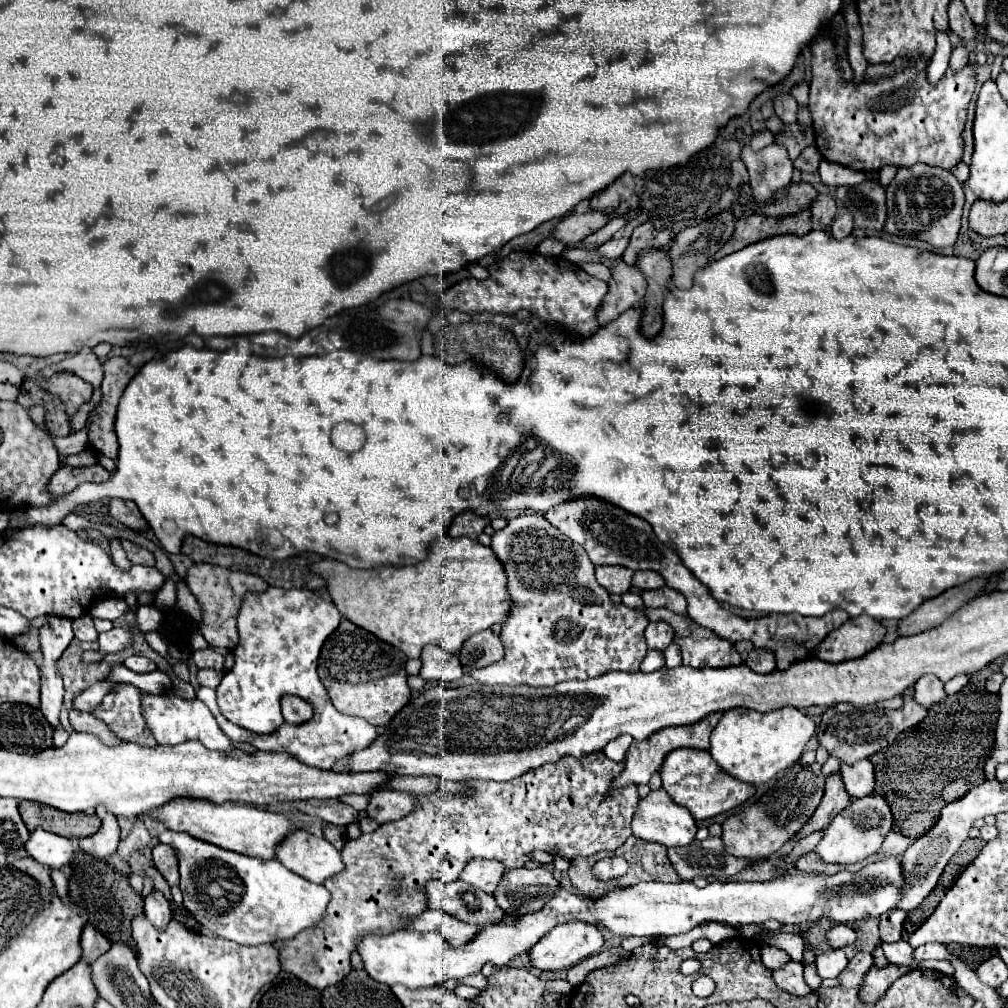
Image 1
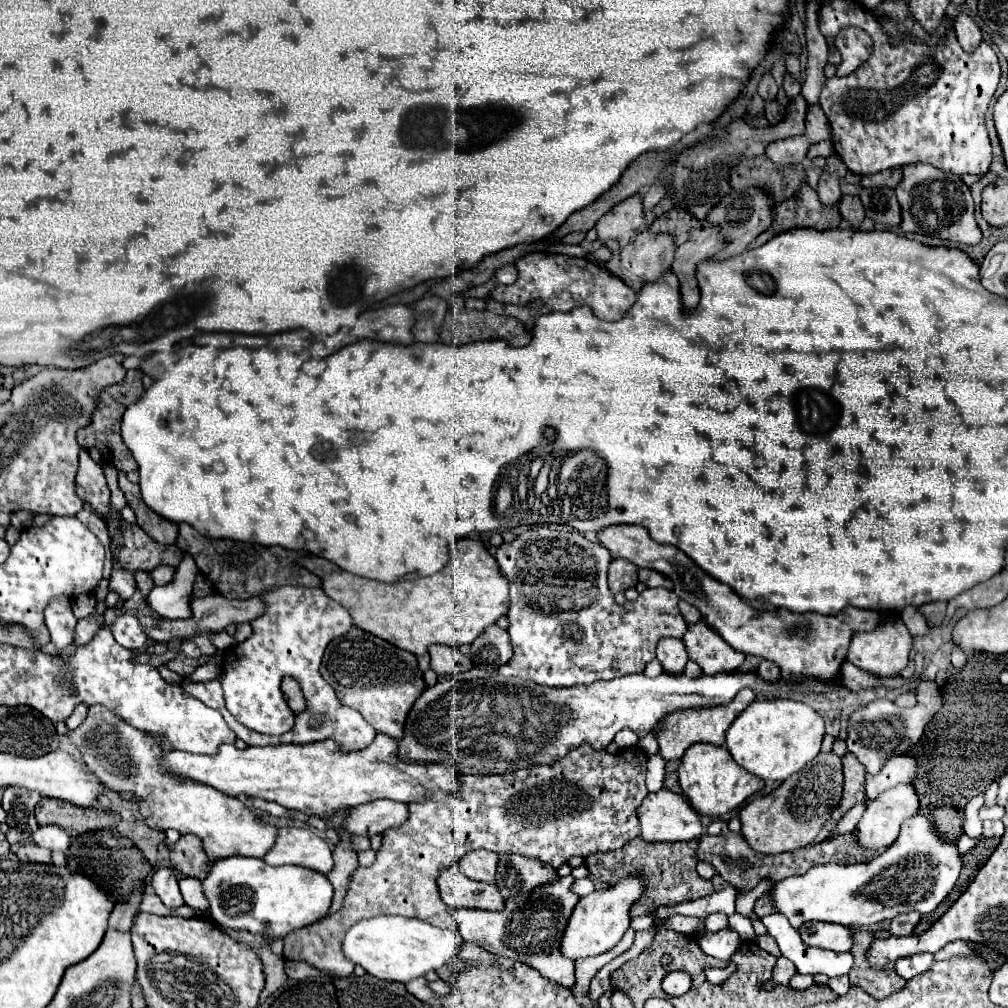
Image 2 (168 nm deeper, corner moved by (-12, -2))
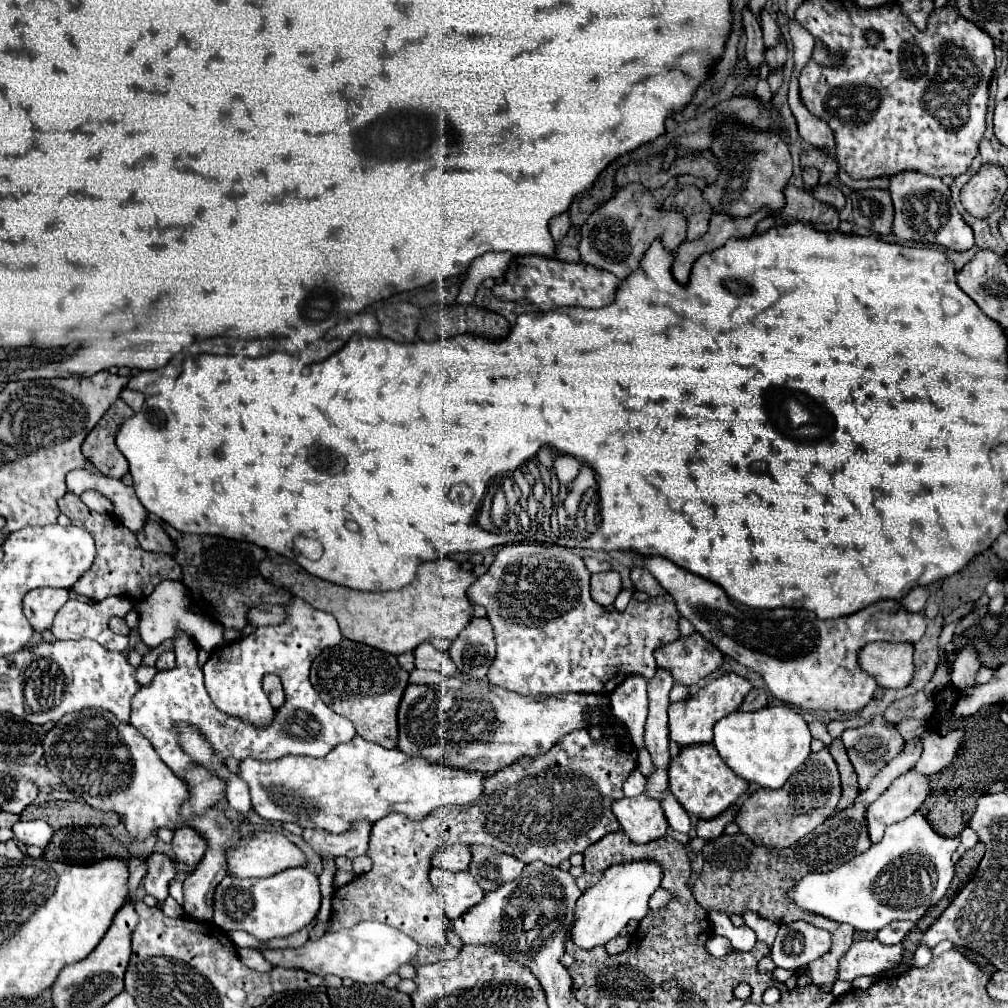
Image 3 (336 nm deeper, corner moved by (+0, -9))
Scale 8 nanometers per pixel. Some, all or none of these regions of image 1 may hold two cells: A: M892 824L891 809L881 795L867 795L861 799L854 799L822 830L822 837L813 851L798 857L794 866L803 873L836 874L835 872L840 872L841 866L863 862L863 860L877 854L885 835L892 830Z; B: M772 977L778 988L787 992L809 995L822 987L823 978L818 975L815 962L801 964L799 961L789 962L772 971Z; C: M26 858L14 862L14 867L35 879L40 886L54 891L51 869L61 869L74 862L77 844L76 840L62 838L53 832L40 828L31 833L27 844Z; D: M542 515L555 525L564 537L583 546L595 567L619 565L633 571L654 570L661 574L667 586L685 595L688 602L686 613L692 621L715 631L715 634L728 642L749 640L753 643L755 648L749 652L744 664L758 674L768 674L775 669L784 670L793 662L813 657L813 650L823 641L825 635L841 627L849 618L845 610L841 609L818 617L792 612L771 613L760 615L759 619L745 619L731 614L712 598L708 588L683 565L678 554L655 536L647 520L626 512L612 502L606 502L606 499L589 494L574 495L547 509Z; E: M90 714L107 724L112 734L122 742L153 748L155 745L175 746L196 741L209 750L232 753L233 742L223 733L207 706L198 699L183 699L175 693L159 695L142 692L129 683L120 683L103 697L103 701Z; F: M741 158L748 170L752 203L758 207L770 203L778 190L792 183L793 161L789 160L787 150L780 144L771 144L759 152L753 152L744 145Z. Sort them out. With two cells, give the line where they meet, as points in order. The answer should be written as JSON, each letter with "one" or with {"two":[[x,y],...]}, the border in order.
{"A":{"two":[[813,851],[821,860],[840,866]]},"B":{"two":[[803,964],[803,979],[815,991]]},"C":{"two":[[27,855],[39,861],[50,869]]},"D":{"two":[[755,648],[770,648],[774,652],[777,668]]},"E":{"two":[[142,692],[141,711],[146,725],[158,744]]},"F":"one"}

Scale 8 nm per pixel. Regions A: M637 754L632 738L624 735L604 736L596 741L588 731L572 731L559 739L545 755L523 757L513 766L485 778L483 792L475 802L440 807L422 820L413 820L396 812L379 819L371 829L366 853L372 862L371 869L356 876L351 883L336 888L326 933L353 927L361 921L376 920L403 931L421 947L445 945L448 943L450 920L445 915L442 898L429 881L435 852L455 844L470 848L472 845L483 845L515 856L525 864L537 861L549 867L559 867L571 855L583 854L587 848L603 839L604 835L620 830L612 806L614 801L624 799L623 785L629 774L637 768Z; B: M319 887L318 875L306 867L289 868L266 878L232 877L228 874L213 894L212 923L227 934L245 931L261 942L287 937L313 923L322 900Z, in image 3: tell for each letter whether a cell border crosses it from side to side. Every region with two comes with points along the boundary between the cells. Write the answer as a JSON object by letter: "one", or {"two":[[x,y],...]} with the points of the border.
{"A":"one","B":"one"}

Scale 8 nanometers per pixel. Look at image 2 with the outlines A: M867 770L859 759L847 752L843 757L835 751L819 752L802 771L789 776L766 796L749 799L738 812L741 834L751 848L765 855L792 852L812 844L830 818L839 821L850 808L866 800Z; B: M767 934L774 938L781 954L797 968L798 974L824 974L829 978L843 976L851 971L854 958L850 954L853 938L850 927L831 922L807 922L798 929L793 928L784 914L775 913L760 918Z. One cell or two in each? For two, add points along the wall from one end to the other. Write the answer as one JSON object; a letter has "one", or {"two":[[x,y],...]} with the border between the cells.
{"A":{"two":[[842,757],[843,790],[838,804],[830,813],[832,817]]},"B":{"two":[[798,929],[799,939],[808,946],[820,947],[835,952],[849,952]]}}

